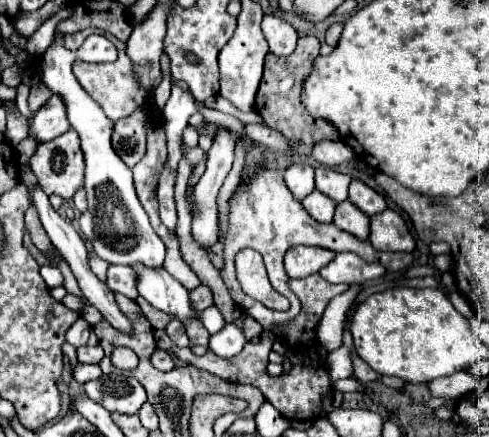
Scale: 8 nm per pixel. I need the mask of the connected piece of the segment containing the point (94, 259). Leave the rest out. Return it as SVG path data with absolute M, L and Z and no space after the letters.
M90 252L90 254L88 254L88 264L92 272L105 283L106 271L109 264L98 257L97 254L94 254L94 252Z

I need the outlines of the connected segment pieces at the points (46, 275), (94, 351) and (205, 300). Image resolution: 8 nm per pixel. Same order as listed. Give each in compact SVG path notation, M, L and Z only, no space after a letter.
M44 264L44 266L40 266L40 274L42 274L44 282L46 282L50 288L54 288L54 286L62 286L62 274L60 274L60 270L58 270L56 266L52 266L52 264Z
M80 346L78 348L78 362L82 364L98 364L104 356L104 350L100 346Z
M204 284L194 288L190 292L190 296L192 296L192 304L196 304L196 308L200 308L200 310L204 310L204 308L208 308L212 304L212 290L208 286L204 286Z

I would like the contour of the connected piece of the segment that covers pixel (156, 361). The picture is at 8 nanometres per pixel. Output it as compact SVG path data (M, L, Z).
M156 350L152 354L152 364L158 368L158 370L172 370L176 364L174 364L174 358L166 352L166 350Z

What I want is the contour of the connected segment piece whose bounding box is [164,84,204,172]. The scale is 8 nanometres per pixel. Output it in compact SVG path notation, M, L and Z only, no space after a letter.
M172 86L172 94L164 106L164 130L168 136L168 170L178 170L178 162L182 158L180 138L182 130L188 126L192 114L200 112L204 102L198 102L192 94L184 92L180 86Z

